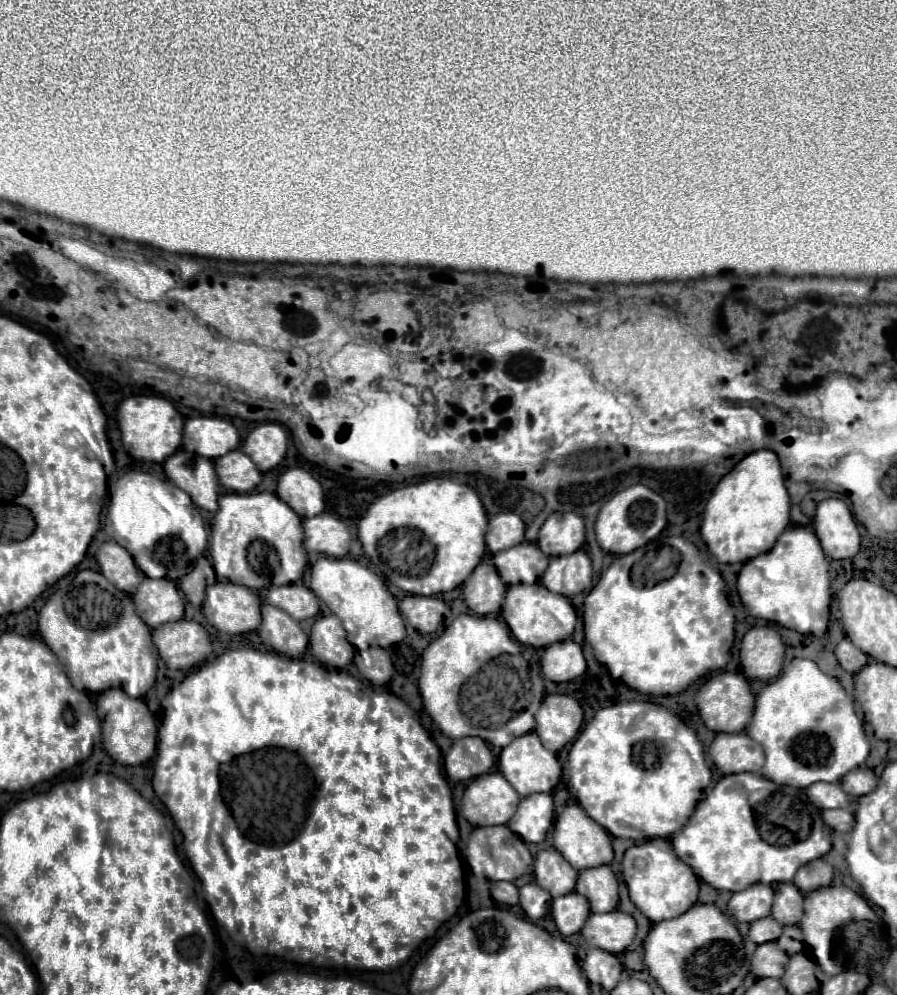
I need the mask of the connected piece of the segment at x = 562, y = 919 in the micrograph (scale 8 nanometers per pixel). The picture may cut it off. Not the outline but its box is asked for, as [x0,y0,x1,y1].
[551,891,591,937]

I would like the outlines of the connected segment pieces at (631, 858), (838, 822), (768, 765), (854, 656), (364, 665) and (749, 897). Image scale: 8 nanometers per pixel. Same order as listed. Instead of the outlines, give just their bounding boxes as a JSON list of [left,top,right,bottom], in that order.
[[621,839,699,923],[823,809,855,833],[747,659,869,789],[835,637,869,673],[355,647,393,685],[727,883,773,923]]

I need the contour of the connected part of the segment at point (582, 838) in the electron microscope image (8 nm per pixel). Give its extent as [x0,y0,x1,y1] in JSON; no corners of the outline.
[553,803,613,871]

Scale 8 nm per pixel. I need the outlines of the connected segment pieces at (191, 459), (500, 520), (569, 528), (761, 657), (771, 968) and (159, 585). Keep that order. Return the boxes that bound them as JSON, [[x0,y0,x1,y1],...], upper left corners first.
[[163,449,219,511],[485,513,525,553],[537,513,585,555],[741,627,785,679],[751,941,789,977],[133,577,183,629]]

